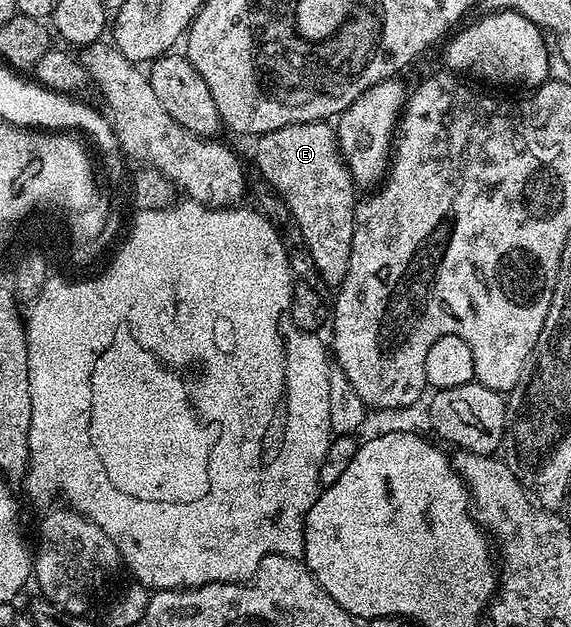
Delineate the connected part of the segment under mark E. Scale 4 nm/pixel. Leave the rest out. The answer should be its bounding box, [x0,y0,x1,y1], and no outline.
[254,120,356,286]

